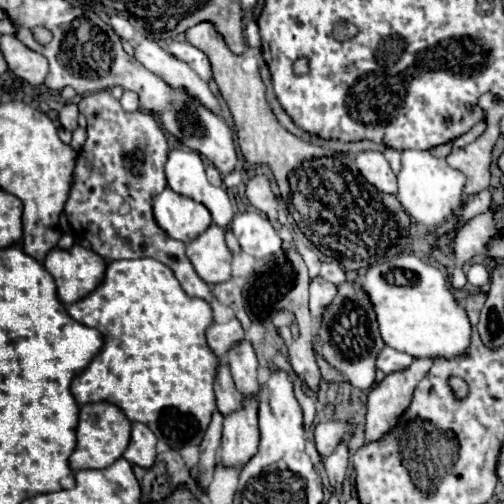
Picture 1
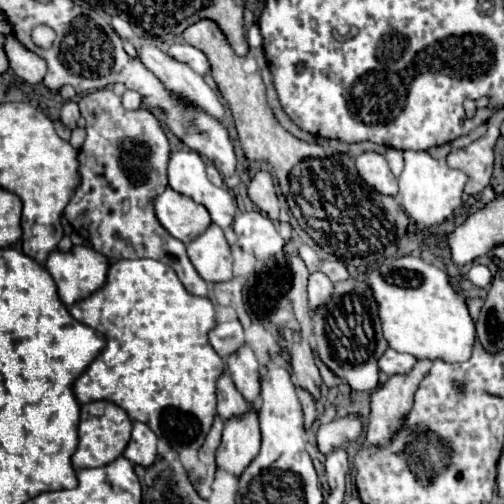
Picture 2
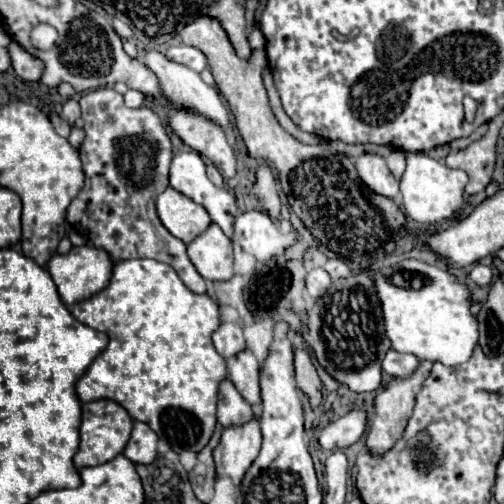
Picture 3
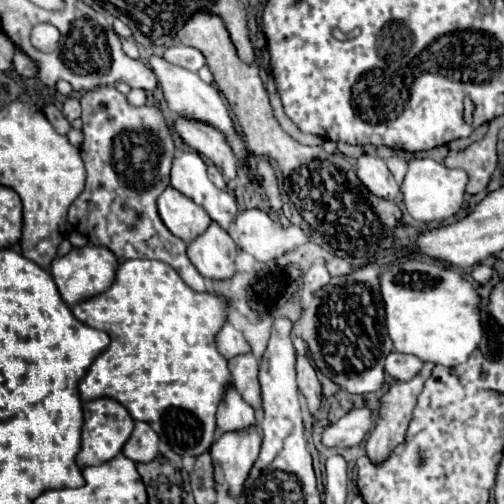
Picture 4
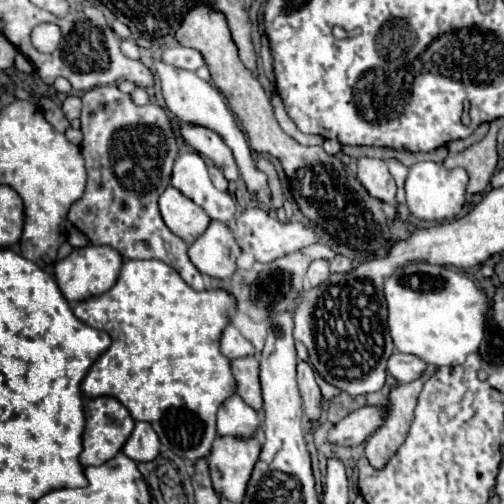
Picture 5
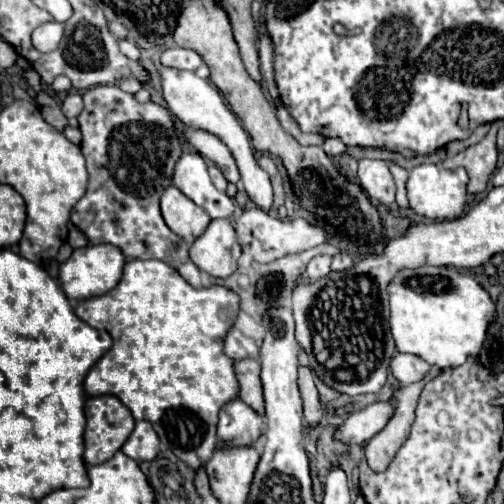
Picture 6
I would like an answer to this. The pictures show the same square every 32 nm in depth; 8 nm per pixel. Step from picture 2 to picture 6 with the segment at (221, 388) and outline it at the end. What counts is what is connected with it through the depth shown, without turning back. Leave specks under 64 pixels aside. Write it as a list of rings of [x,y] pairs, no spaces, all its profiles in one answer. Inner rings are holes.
[[[240,398],[226,402],[220,410],[218,440],[232,444],[254,444],[262,432],[262,418]]]

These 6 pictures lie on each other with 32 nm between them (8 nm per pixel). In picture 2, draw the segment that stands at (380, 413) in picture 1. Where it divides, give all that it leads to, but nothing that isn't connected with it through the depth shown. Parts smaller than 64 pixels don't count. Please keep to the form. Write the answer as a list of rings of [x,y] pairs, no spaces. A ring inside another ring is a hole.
[[[418,360],[414,368],[406,374],[394,374],[384,384],[380,384],[370,394],[370,418],[366,428],[366,444],[388,444],[392,434],[400,428],[400,420],[404,420],[404,414],[408,414],[408,408],[412,408],[412,396],[420,384],[420,380],[428,374],[432,362],[430,360]]]

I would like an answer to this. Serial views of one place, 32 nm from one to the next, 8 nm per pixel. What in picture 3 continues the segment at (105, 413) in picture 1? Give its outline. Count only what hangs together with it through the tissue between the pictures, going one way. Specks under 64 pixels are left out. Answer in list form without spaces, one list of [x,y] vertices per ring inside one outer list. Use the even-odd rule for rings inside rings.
[[[94,400],[94,402],[82,404],[80,448],[74,456],[74,466],[80,470],[80,468],[100,466],[114,460],[118,454],[122,454],[124,446],[128,444],[130,432],[132,432],[132,418],[120,404],[112,400]]]

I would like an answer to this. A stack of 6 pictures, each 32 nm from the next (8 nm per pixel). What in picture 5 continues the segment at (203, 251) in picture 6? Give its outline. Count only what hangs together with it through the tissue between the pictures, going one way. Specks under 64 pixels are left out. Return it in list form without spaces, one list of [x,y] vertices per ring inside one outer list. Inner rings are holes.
[[[216,220],[210,222],[208,230],[188,248],[192,264],[212,278],[230,278],[236,272],[238,254],[240,248],[232,232]]]

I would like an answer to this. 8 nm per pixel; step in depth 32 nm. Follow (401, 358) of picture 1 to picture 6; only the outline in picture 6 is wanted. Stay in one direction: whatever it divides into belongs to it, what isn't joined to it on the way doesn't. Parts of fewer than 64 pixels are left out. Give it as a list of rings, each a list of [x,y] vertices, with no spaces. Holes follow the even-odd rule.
[[[396,354],[390,360],[390,370],[394,374],[394,378],[398,378],[400,384],[412,384],[416,380],[422,380],[424,374],[428,372],[430,364],[420,360],[420,356],[412,356],[412,354]]]

